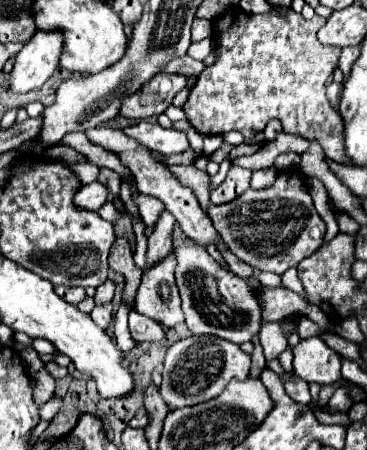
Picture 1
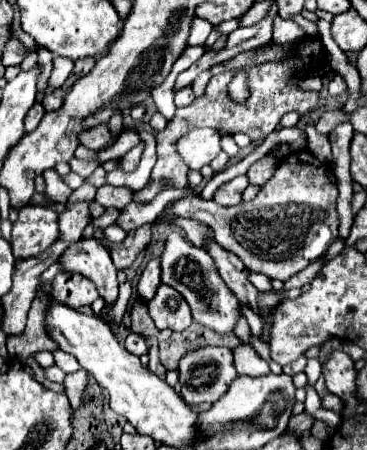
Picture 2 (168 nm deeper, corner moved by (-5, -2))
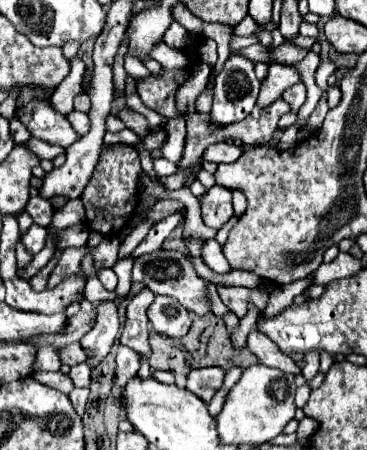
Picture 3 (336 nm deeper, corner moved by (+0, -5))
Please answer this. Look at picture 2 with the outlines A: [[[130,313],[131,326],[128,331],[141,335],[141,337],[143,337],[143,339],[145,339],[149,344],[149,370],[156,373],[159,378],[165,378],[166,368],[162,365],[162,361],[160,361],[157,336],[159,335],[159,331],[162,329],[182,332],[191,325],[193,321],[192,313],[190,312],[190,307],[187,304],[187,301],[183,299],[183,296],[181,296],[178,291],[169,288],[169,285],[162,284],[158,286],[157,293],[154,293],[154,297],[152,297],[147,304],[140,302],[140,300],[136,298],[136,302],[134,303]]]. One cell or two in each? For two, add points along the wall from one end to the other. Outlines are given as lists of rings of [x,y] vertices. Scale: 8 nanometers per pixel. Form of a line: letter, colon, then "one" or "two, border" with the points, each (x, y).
A: two, border (146, 304), (145, 307), (148, 314), (154, 326), (159, 330)

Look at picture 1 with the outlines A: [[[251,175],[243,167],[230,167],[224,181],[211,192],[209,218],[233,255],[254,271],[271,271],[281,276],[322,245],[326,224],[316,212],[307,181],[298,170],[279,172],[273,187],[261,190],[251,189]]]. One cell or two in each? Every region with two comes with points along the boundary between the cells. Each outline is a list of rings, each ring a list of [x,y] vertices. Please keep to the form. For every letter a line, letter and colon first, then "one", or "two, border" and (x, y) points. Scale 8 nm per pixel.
A: two, border (251, 189), (247, 189), (232, 200), (222, 204), (211, 204)

